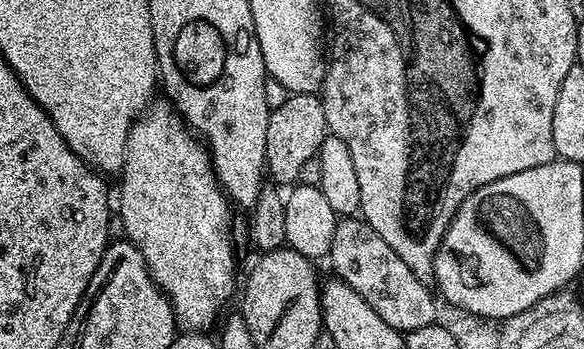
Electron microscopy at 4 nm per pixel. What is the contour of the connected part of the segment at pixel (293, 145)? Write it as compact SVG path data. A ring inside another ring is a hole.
M289 93L286 102L270 112L267 119L265 167L268 176L274 177L278 186L292 186L307 159L317 156L326 136L325 112L320 96L317 93Z

